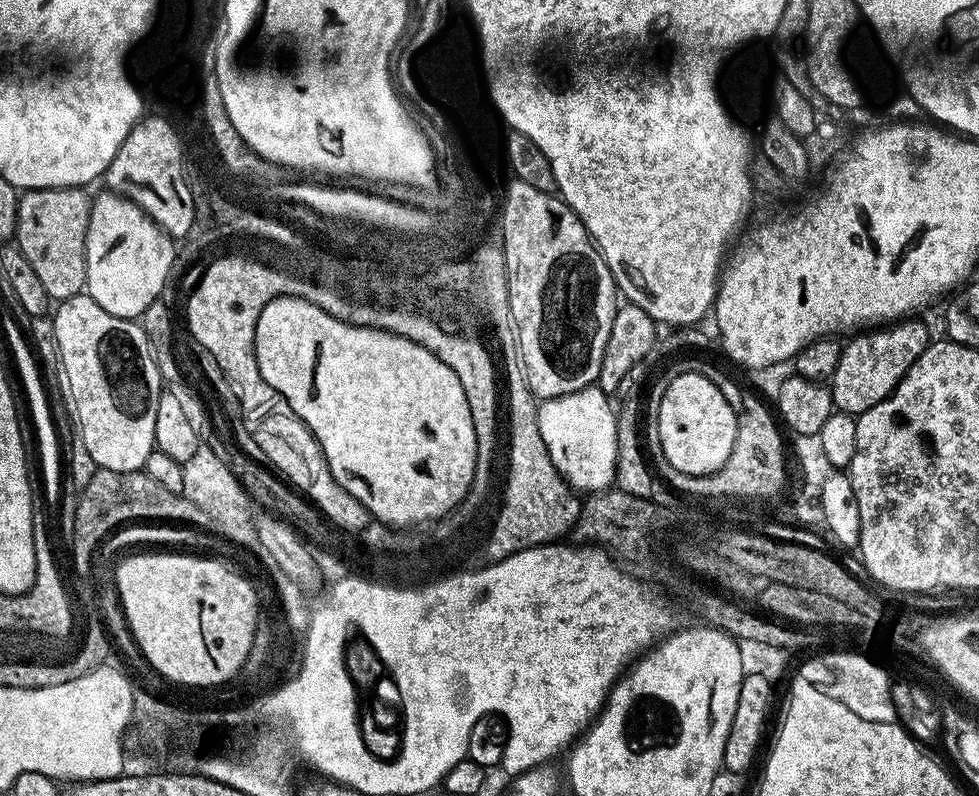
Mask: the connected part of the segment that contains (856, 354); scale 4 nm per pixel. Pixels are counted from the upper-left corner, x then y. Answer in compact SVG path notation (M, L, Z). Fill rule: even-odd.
M905 318L875 330L864 330L849 340L852 341L841 347L838 370L834 370L830 387L835 411L847 412L853 418L885 400L930 343L928 328L920 318Z

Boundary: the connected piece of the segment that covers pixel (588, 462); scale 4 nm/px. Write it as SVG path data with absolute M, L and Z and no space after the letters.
M593 386L574 394L550 398L536 410L538 430L542 430L542 442L546 442L554 466L573 489L584 494L605 491L613 487L616 479L617 413L614 404L608 400L611 400L609 393Z

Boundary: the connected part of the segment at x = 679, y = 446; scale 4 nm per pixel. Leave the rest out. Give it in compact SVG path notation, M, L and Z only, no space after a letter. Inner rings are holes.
M691 372L672 376L669 381L656 412L656 436L660 439L663 463L687 476L719 473L726 458L730 458L730 450L734 450L737 409L732 408L722 390L702 374Z

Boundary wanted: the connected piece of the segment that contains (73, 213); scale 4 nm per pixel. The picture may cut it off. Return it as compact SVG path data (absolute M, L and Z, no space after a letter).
M83 187L34 188L25 191L16 201L15 247L30 262L34 274L42 282L49 301L59 302L81 295L85 291L86 238L92 200Z

